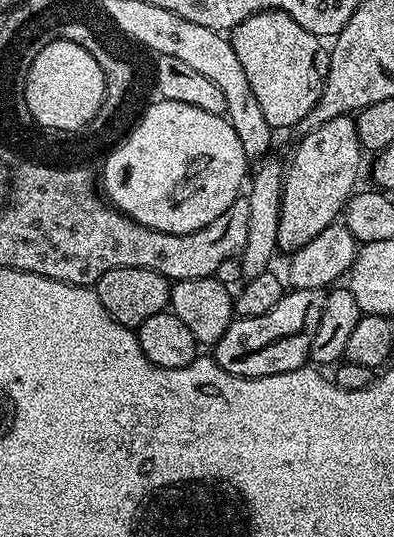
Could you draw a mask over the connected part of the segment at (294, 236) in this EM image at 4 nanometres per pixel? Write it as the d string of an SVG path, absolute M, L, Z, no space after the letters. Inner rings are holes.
M349 114L320 124L320 128L301 135L300 141L290 158L290 166L288 162L284 170L278 229L278 248L282 252L299 250L308 240L320 236L324 228L339 221L350 195L359 185L358 169L364 157L354 118Z

